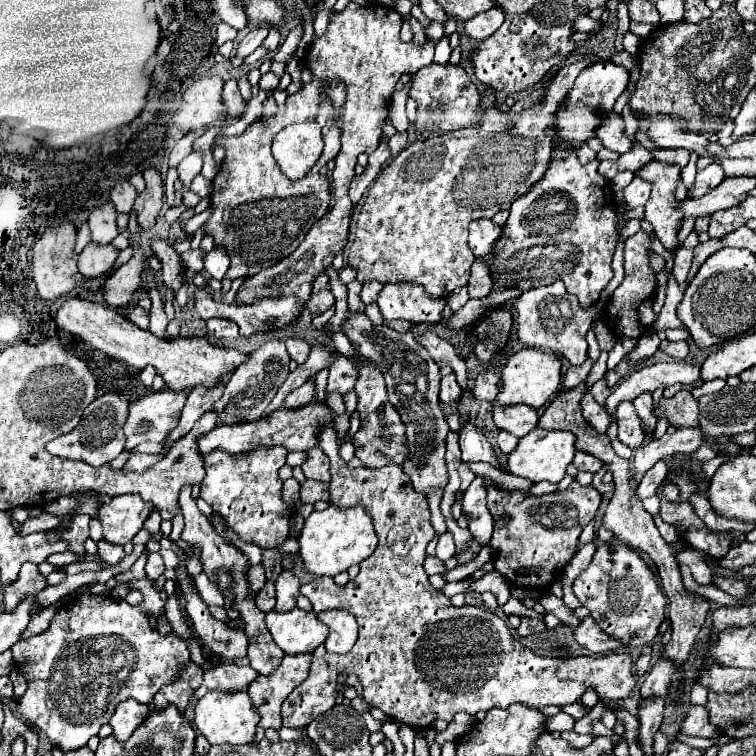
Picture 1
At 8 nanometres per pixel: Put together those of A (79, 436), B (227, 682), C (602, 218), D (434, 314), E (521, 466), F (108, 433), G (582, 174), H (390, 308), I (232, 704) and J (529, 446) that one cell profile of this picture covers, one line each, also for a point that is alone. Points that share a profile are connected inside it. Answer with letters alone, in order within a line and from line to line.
A F
B
C G
D H
E J
I

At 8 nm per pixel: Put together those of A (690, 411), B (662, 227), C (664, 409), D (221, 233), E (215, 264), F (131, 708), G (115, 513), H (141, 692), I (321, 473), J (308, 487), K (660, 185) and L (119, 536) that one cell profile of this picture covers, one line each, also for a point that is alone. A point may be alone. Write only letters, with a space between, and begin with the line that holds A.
A C
B K
D
E
F
G L
H
I
J

